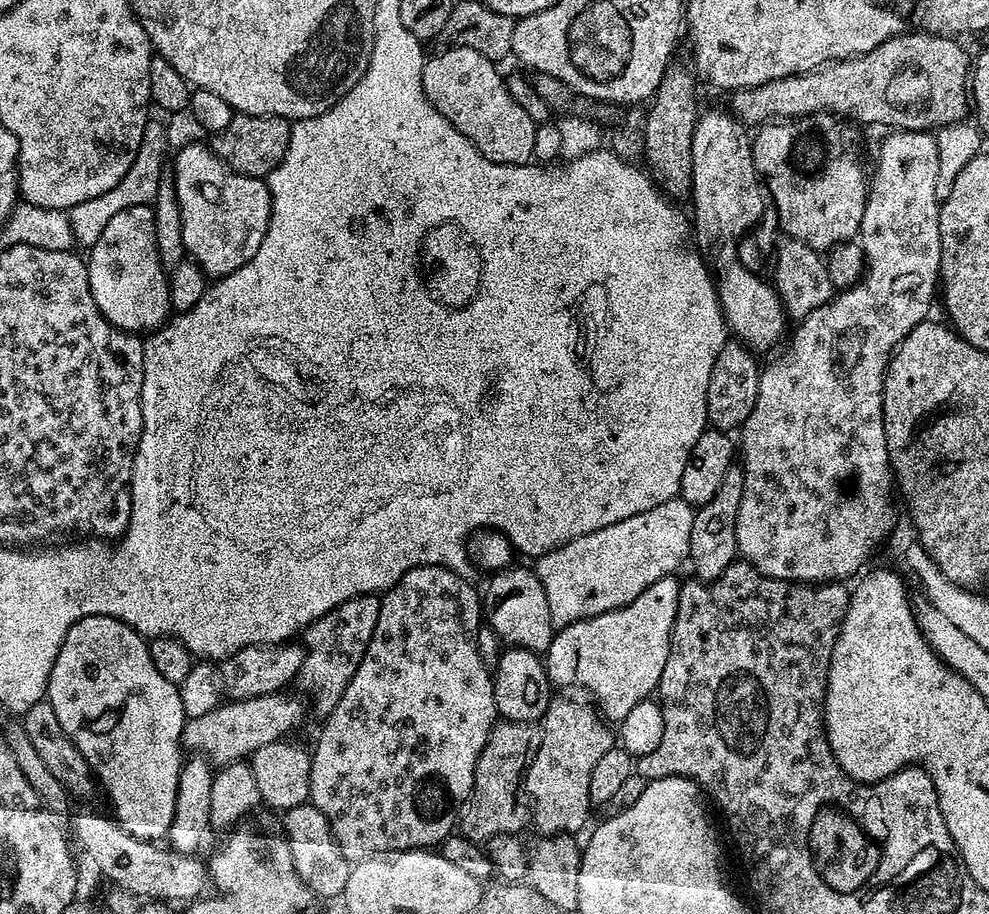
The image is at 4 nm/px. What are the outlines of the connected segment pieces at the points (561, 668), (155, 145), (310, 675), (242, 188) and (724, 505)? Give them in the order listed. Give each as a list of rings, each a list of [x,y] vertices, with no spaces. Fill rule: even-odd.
[[[675,575],[664,576],[658,582],[654,582],[654,586],[650,586],[646,590],[642,590],[642,594],[638,594],[638,598],[634,598],[634,602],[630,602],[624,608],[615,608],[612,612],[603,612],[597,616],[592,616],[589,620],[579,620],[573,624],[565,624],[552,637],[552,644],[548,647],[546,653],[546,667],[548,670],[549,681],[553,685],[556,684],[560,688],[572,688],[577,684],[580,688],[592,692],[591,699],[598,705],[598,712],[605,721],[618,722],[622,718],[626,718],[626,714],[630,714],[630,710],[634,710],[634,706],[638,702],[649,699],[657,691],[660,679],[662,678],[662,670],[666,666],[666,658],[668,651],[672,645],[672,627],[674,626],[674,618],[678,610],[678,594],[680,593],[681,581]]]
[[[156,118],[149,119],[148,126],[144,129],[144,141],[140,144],[140,149],[130,170],[126,170],[122,182],[118,182],[118,186],[106,190],[106,194],[98,194],[98,198],[78,202],[78,206],[67,209],[68,221],[77,245],[91,246],[98,238],[98,234],[102,234],[102,230],[106,228],[106,222],[110,222],[110,218],[114,218],[114,214],[139,204],[151,205],[155,201],[156,191],[162,179],[160,170],[164,166],[164,147],[167,144],[167,130],[156,121]]]
[[[379,595],[352,596],[303,629],[300,671],[296,673],[294,680],[296,684],[300,683],[302,691],[309,692],[316,699],[316,708],[321,714],[334,710],[350,678],[354,678],[354,670],[358,670],[366,654],[366,646],[374,634],[379,609]]]
[[[188,144],[176,156],[176,197],[182,210],[182,238],[187,255],[200,265],[205,277],[219,278],[238,270],[258,250],[262,238],[268,232],[272,213],[272,196],[263,179],[243,176],[227,168],[207,147]]]
[[[739,467],[728,469],[726,478],[722,478],[722,486],[718,486],[718,494],[710,498],[710,502],[699,505],[695,509],[694,526],[690,530],[690,550],[688,560],[694,571],[695,579],[711,582],[718,579],[737,559],[736,551],[736,519],[738,506],[744,489],[744,473]]]

